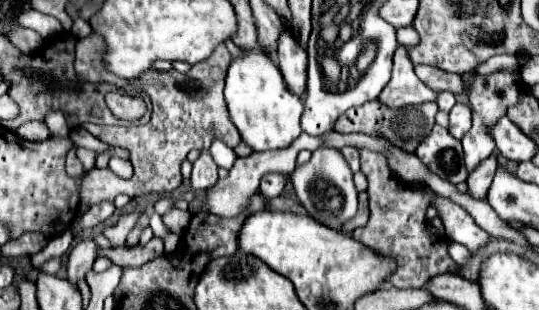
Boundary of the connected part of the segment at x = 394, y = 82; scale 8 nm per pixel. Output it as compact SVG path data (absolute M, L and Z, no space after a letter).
M398 47L394 53L392 79L380 93L378 101L388 109L402 109L406 105L436 101L436 91L428 89L414 73L412 61L404 53L404 47Z

